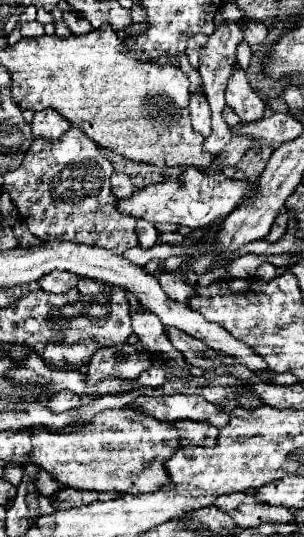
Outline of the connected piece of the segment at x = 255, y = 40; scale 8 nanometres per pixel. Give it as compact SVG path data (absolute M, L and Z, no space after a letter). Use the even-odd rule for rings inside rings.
M246 20L246 30L244 30L244 40L250 44L252 52L260 50L262 40L268 36L268 28L264 26L264 22L258 20Z

